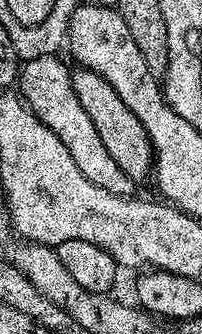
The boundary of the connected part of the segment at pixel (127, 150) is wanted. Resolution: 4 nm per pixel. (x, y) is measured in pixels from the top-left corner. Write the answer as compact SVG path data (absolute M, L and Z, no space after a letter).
M75 69L71 74L71 88L77 95L77 101L81 103L81 109L89 115L89 121L93 121L93 129L97 129L98 136L101 137L101 145L105 145L105 153L121 165L121 169L133 181L139 181L152 174L153 152L151 142L137 117L133 117L133 109L117 97L117 92L113 90L113 85L105 81L105 77L97 77L97 73Z

